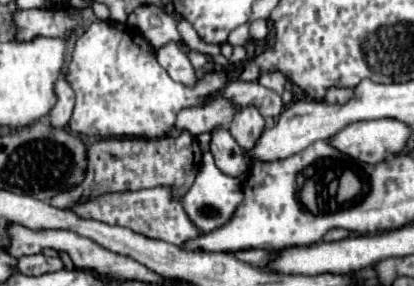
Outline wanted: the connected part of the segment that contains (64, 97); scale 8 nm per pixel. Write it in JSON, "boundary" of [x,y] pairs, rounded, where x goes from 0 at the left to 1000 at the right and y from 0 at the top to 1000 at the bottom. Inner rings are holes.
{"boundary":[[[145,259],[135,287],[135,329],[140,329],[140,357],[135,357],[135,378],[121,392],[121,427],[135,448],[155,448],[179,385],[179,315],[169,308],[159,259]]]}

